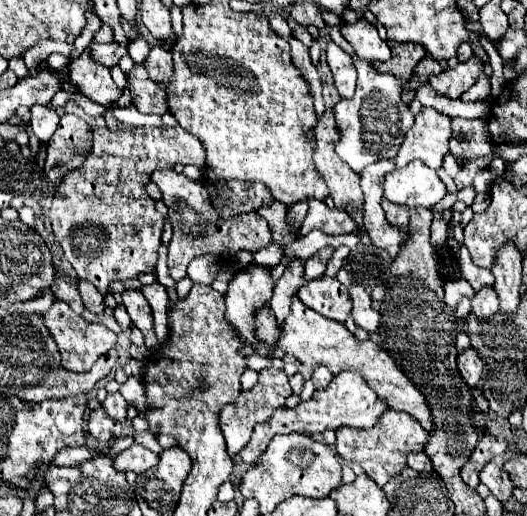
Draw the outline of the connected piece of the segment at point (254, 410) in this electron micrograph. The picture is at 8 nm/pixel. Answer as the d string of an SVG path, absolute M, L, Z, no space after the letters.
M271 366L271 368L263 368L263 370L259 372L259 380L257 380L257 384L255 384L251 390L239 394L239 398L237 398L233 404L223 406L223 410L219 412L219 426L221 426L221 432L223 432L223 436L225 436L227 452L229 452L231 458L237 456L239 450L249 442L249 436L251 436L253 426L255 426L257 422L267 420L279 406L285 404L285 400L287 400L291 394L293 394L293 390L291 390L291 386L289 386L289 378L285 376L285 372L283 372L281 368Z

